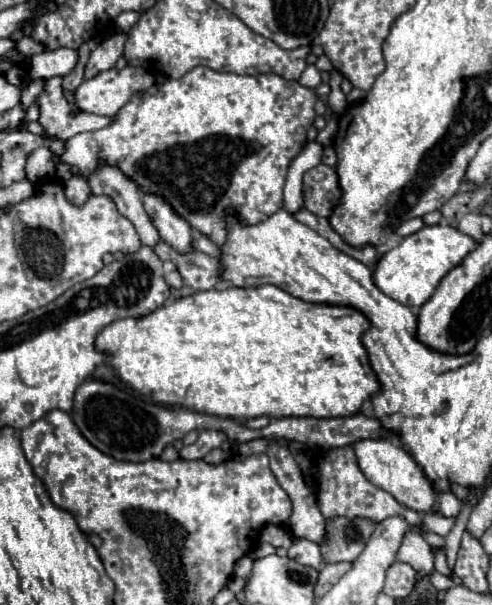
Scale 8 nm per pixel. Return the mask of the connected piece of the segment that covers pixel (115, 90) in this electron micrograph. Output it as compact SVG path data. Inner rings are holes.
M127 65L123 69L107 69L93 79L85 79L75 89L75 109L113 117L137 91L149 89L155 83L143 67Z

